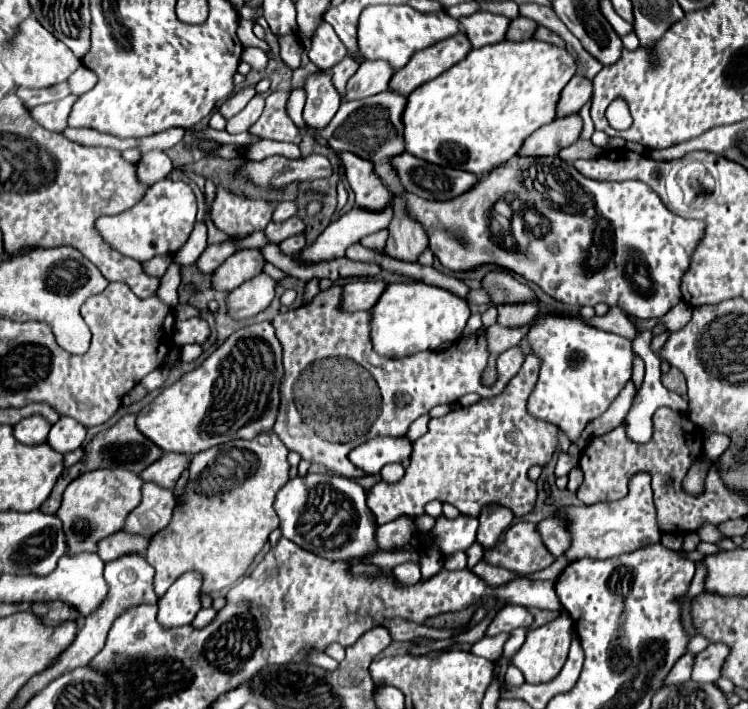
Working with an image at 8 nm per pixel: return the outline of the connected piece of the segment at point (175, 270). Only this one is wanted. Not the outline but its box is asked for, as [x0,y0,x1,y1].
[158,263,180,307]

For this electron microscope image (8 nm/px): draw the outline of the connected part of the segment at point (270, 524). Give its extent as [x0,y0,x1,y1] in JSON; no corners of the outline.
[146,433,290,597]

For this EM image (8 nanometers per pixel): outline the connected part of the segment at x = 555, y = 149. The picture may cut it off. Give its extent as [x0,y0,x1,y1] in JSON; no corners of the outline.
[522,113,582,155]

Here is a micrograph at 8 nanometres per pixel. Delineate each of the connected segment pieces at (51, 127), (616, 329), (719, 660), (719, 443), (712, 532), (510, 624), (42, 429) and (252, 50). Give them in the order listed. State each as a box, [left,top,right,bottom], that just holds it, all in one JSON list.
[[30,95,76,133],[584,307,636,339],[692,643,728,683],[704,435,730,461],[698,525,724,543],[486,605,534,635],[14,415,50,445],[242,47,268,69]]

